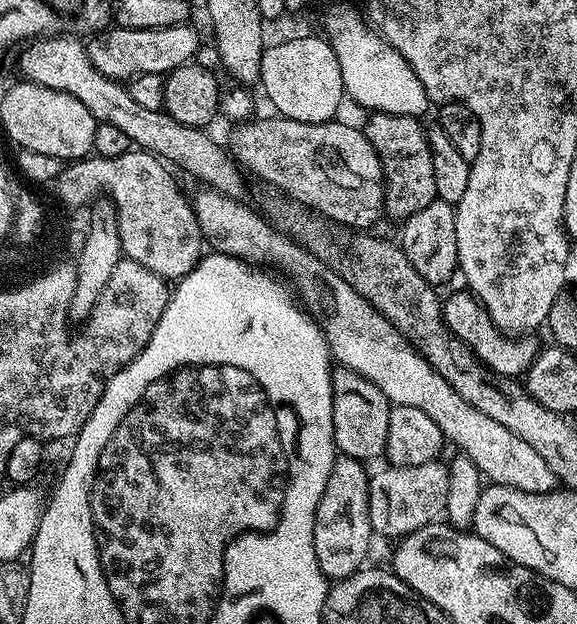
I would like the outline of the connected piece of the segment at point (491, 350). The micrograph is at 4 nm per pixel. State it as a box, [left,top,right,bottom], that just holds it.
[443,291,539,379]

